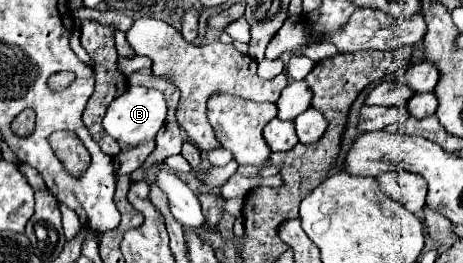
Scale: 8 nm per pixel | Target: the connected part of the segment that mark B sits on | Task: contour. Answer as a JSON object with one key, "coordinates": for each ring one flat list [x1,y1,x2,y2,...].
{"coordinates":[[130,87,122,97,110,103,108,113,104,117,104,129,116,141,122,141,126,145,138,145,140,141,154,139,158,129,164,125,164,119,166,119,166,101,162,93,148,87]]}

